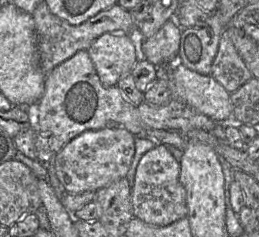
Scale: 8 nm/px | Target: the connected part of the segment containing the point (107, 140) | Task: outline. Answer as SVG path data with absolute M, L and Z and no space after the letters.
M123 127L86 130L54 156L54 170L67 193L96 192L126 177L135 153L135 136Z

